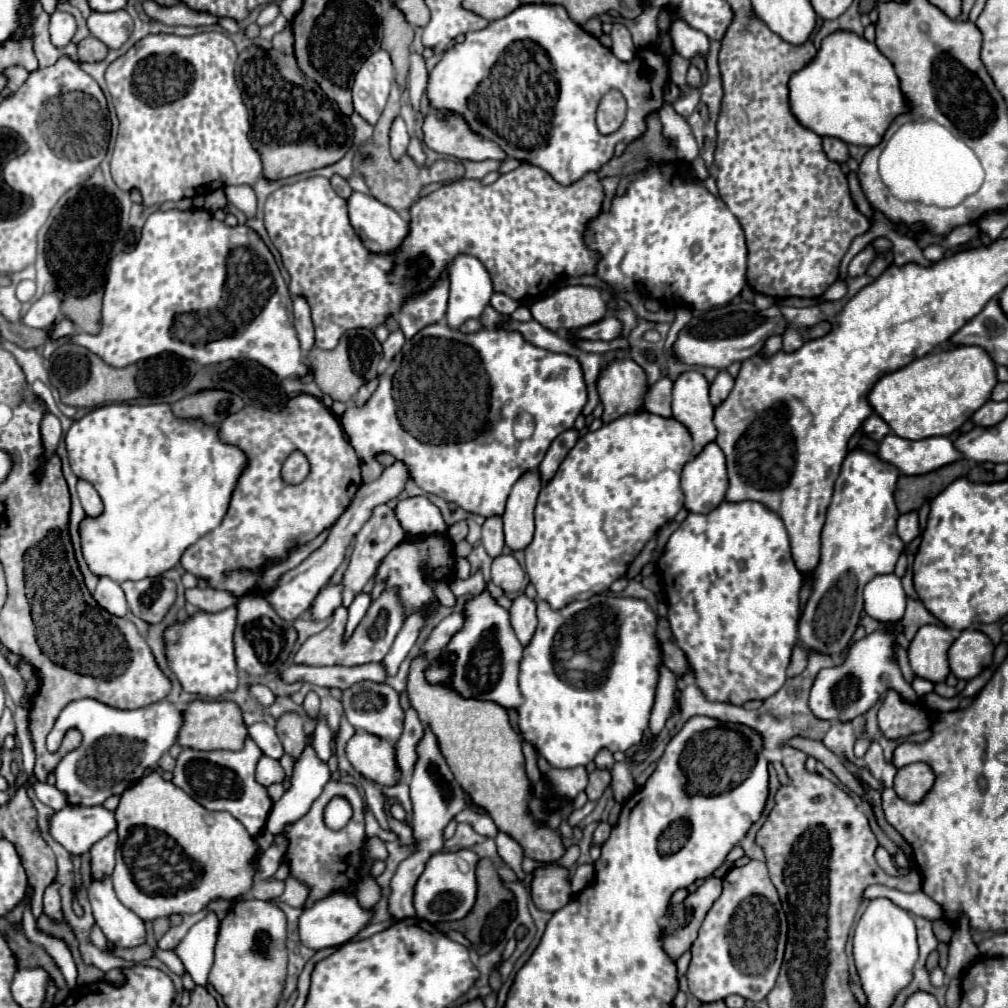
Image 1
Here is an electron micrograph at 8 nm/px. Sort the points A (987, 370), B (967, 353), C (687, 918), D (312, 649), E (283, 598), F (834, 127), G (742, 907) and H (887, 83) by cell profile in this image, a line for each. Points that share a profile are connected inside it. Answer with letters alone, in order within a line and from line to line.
A B
C
D
E
F H
G

